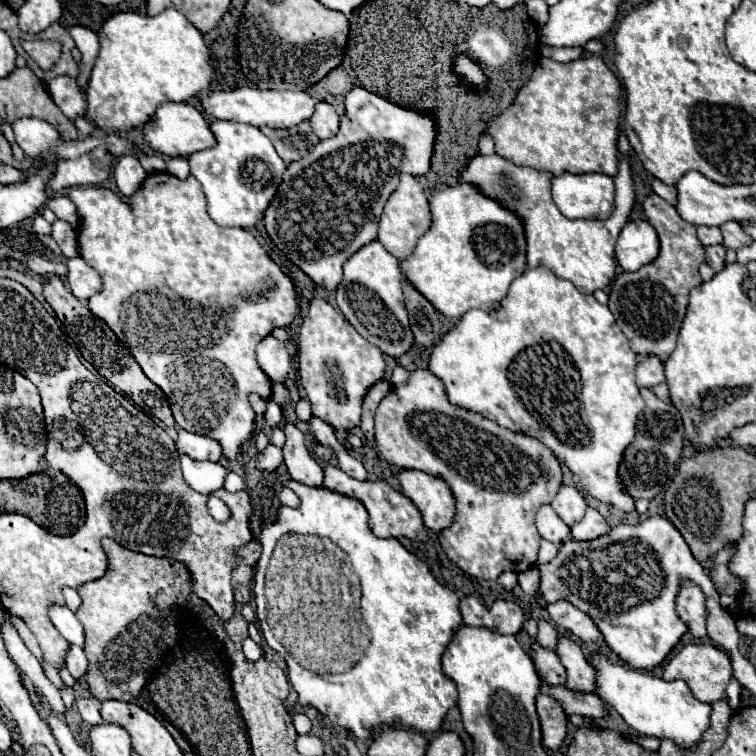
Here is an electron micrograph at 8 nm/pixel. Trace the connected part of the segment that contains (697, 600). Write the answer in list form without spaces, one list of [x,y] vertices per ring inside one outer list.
[[[682,582],[682,590],[676,600],[678,616],[688,624],[690,632],[698,638],[706,638],[706,608],[704,608],[704,594],[692,582]]]

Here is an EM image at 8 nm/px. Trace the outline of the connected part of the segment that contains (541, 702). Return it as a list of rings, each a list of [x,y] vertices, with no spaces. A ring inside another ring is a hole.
[[[538,694],[536,696],[536,708],[538,716],[542,720],[542,742],[550,750],[558,750],[566,738],[568,732],[568,716],[562,712],[562,704],[554,700],[550,694]]]

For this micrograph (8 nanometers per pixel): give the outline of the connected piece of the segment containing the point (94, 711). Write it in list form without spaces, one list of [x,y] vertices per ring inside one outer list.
[[[80,698],[76,700],[76,708],[82,716],[82,720],[90,726],[94,724],[102,724],[102,716],[100,716],[100,710],[98,710],[98,700],[96,698]]]

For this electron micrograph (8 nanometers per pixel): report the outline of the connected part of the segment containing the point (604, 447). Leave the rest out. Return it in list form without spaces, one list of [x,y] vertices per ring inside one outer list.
[[[526,268],[510,284],[506,298],[500,300],[496,310],[468,310],[430,354],[430,370],[444,382],[452,404],[480,412],[500,426],[538,438],[580,478],[588,494],[624,512],[634,512],[634,500],[620,486],[618,464],[634,440],[636,420],[644,408],[634,380],[634,368],[636,354],[630,350],[610,308],[600,304],[592,294],[582,294],[572,282],[550,272],[550,268]]]

